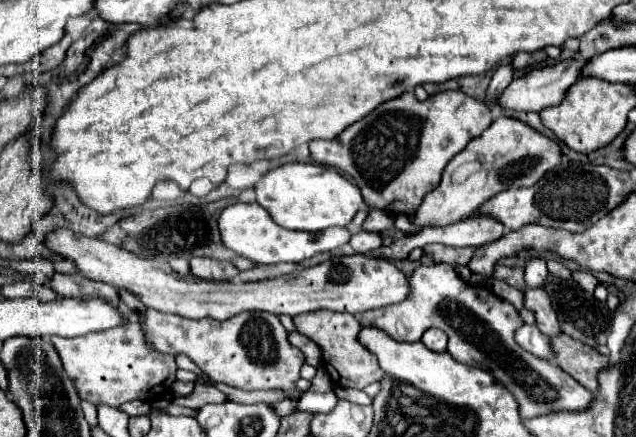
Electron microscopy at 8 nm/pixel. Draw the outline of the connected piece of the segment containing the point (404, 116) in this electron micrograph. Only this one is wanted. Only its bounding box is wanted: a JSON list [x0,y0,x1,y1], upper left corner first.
[310,91,490,219]

